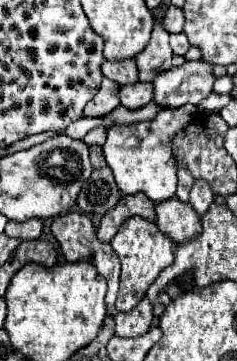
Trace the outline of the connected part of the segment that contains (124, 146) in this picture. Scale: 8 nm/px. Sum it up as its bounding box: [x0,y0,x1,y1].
[104,105,198,203]

